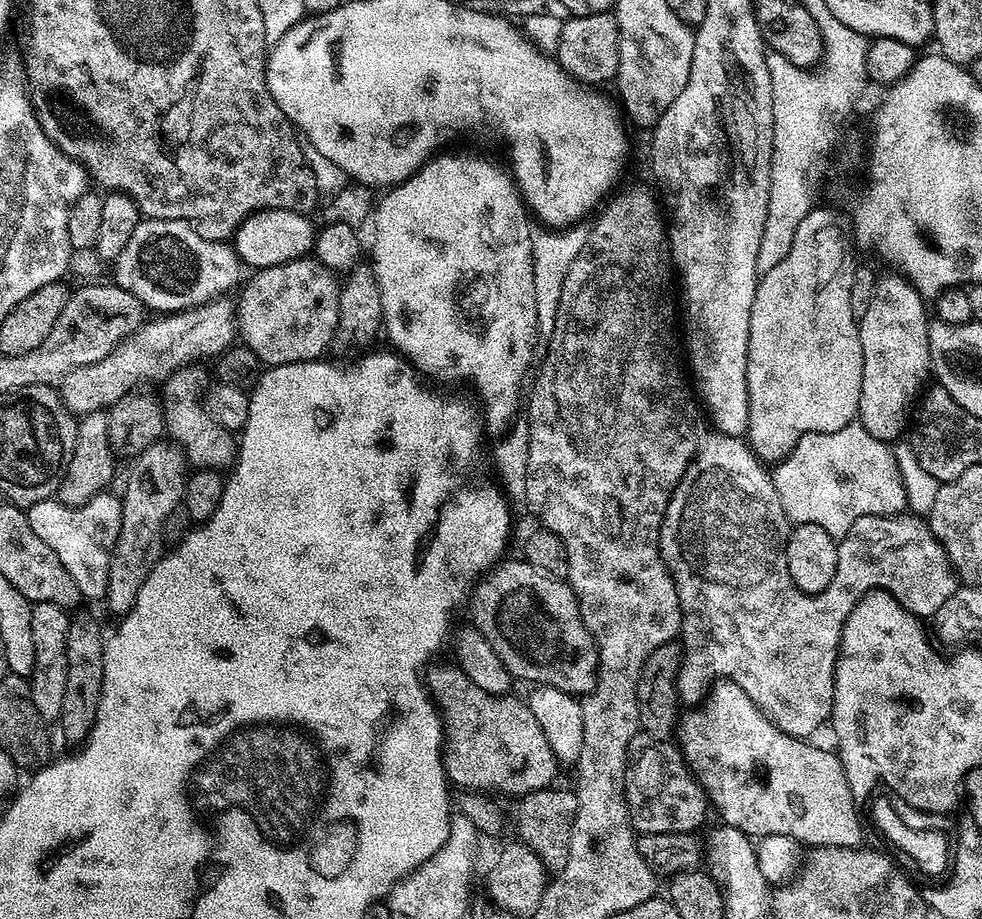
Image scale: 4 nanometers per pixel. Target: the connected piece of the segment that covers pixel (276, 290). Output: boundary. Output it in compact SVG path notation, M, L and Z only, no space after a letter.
M310 258L291 260L285 264L275 264L269 268L261 268L251 273L252 277L243 281L239 289L240 297L236 300L236 316L234 312L234 328L240 331L244 344L264 363L301 364L303 360L319 361L327 344L334 340L334 329L340 321L340 293L326 282Z

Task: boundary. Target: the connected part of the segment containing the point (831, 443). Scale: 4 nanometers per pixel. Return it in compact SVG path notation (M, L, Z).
M856 422L838 432L810 432L801 436L792 447L792 453L779 461L775 468L771 477L780 499L780 511L792 519L793 525L813 524L822 526L827 532L840 534L859 516L888 518L908 508L895 451L885 441L874 439Z

